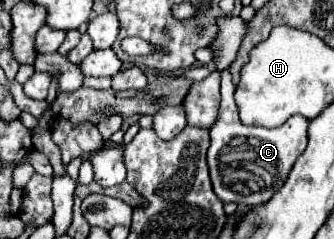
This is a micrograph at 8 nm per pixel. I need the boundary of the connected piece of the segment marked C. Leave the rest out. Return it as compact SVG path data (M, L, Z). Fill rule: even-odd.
M228 68L220 72L220 92L222 92L220 112L218 112L218 118L216 118L214 126L210 128L212 144L210 144L210 148L208 148L208 166L210 166L210 180L212 180L212 186L214 186L214 192L216 192L216 196L218 196L222 202L236 202L238 206L240 206L240 202L238 202L240 194L246 194L246 206L264 204L264 202L268 202L268 200L270 200L270 198L272 198L272 196L274 196L274 194L282 188L284 180L288 178L288 174L290 174L290 170L292 170L292 166L294 166L294 162L296 162L296 158L304 152L306 142L308 142L308 138L306 138L306 132L308 132L308 120L306 120L306 118L302 118L300 114L294 114L294 116L292 116L292 118L288 118L288 120L286 120L280 128L262 128L262 126L246 126L246 124L242 124L242 122L240 122L240 118L238 118L238 110L236 110L236 102L234 102L234 82L232 82L232 74L230 74L230 70L228 70Z

